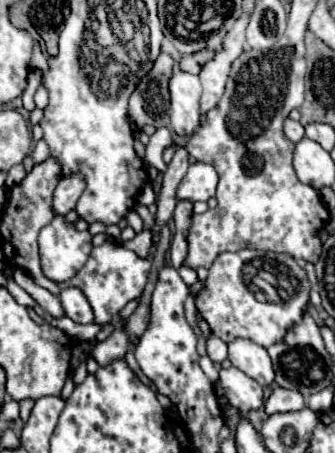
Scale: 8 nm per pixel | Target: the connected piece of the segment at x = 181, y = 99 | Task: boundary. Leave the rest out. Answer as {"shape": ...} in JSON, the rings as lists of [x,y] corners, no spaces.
{"shape":[[[175,66],[169,80],[169,92],[171,92],[171,108],[169,108],[171,128],[179,136],[191,136],[191,132],[195,132],[201,120],[199,76],[187,74]]]}

